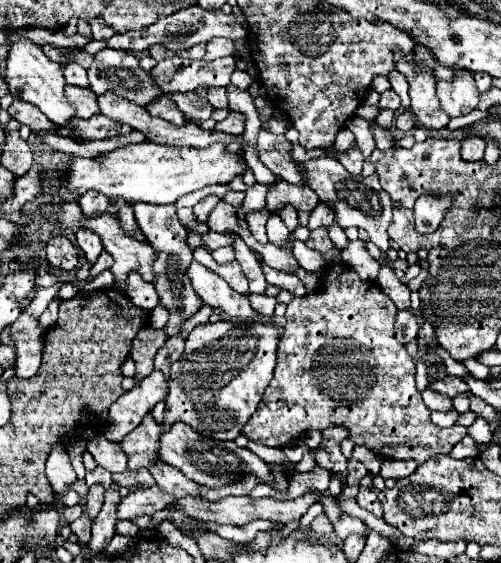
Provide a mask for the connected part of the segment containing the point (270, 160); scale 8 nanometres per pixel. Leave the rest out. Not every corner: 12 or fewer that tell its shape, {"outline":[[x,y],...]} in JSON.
{"outline":[[260,130],[258,160],[282,180],[302,186],[304,180],[290,156],[284,136]]}

